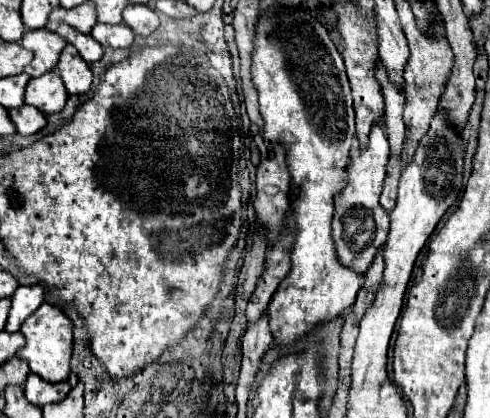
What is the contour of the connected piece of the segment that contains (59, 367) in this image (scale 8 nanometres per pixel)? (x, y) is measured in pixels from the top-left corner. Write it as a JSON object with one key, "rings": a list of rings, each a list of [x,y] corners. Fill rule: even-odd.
{"rings":[[[44,302],[32,316],[26,318],[22,324],[22,334],[26,338],[26,346],[16,352],[16,356],[28,360],[30,370],[38,374],[42,380],[50,382],[64,382],[68,380],[70,372],[70,354],[72,354],[72,320],[64,316],[64,312],[58,306],[52,306]]]}

